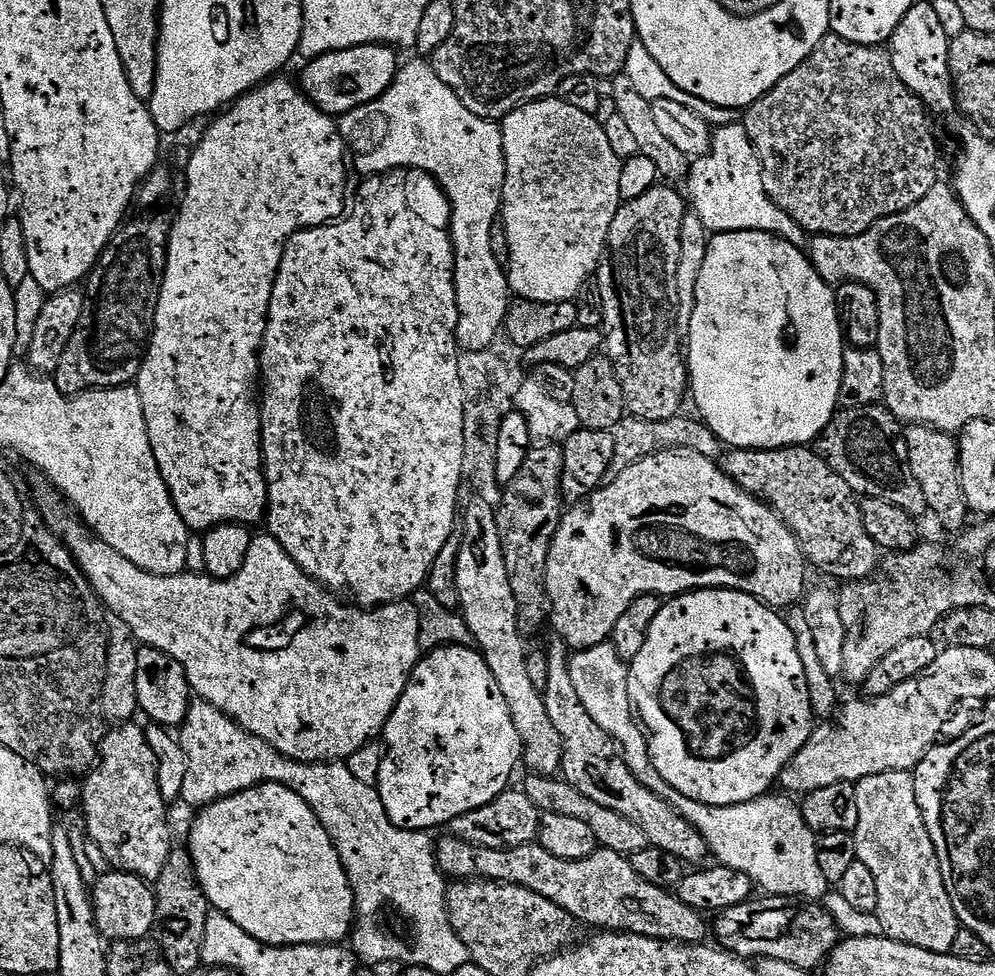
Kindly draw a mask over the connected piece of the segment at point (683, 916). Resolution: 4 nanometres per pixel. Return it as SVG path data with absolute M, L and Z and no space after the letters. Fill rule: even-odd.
M445 836L444 841L436 844L436 861L445 877L453 881L483 878L503 884L517 884L526 890L542 894L542 898L550 898L550 902L562 906L562 910L570 913L577 922L584 923L585 920L586 923L593 924L593 929L596 930L633 932L635 936L670 940L673 944L703 944L709 939L710 920L707 920L709 917L705 913L684 905L669 889L650 886L650 882L646 882L646 878L638 874L629 857L609 848L597 847L596 852L586 858L567 860L554 858L554 854L550 854L550 850L546 850L539 842L523 844L517 848L475 848L473 844L459 840L457 836Z

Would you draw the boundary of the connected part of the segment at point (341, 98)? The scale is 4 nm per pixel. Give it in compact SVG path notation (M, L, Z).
M367 44L322 54L303 65L305 68L302 91L329 116L345 116L357 106L374 102L392 85L398 67L395 54L397 55L387 44Z

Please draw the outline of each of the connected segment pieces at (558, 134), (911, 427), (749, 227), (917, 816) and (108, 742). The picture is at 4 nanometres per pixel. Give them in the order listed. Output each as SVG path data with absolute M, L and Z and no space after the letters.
M545 98L543 100L529 100L527 104L520 105L513 112L508 113L502 121L500 133L502 134L502 142L504 143L504 157L506 158L506 182L504 183L504 203L502 205L502 228L504 224L504 232L508 235L508 264L506 260L506 271L508 273L508 287L521 300L533 300L534 302L562 302L563 300L575 301L576 295L580 292L580 287L588 280L588 275L595 273L601 267L602 261L606 255L608 246L608 235L610 234L610 222L614 222L614 214L618 214L622 203L619 196L619 183L622 175L622 156L616 153L616 148L612 145L612 140L608 137L608 132L598 122L599 119L590 113L582 113L577 107L570 106L567 102L562 102L555 98Z
M909 424L903 433L908 447L910 470L914 470L914 478L918 478L922 494L926 494L928 512L936 515L952 534L959 533L969 523L970 509L960 485L960 446L957 437L939 432L927 424Z
M743 123L734 125L722 125L717 127L712 133L712 147L709 148L705 156L697 156L691 161L688 175L686 177L686 185L688 184L688 192L686 191L687 199L690 201L691 211L698 217L703 224L708 227L709 233L715 234L717 232L768 232L772 236L781 236L786 242L790 242L795 248L803 249L806 244L806 233L804 229L800 228L795 222L794 218L790 218L781 208L772 201L766 194L764 183L762 182L762 166L758 154L754 150L754 146L750 142L750 138L746 134Z
M883 771L855 783L858 803L858 826L853 832L856 856L874 873L874 882L878 882L875 914L882 922L884 936L922 950L948 954L962 925L944 885L937 850L925 828L914 780L915 777L906 771Z
M124 722L105 731L99 760L82 784L82 809L88 836L113 869L154 882L174 847L168 825L169 805L159 793L158 766L147 734L136 722Z

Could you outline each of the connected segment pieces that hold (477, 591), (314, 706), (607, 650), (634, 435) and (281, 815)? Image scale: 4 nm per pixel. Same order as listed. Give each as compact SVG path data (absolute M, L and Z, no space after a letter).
M473 499L472 505L462 512L462 528L460 549L456 552L456 592L460 595L459 611L464 617L466 626L470 626L475 647L483 656L486 666L490 666L490 674L494 674L494 682L498 682L498 690L502 690L502 698L506 698L506 706L510 706L510 718L514 718L514 726L518 726L518 734L524 747L523 763L528 764L527 771L538 776L556 776L561 771L560 763L564 757L562 738L558 730L554 730L554 722L550 722L550 714L546 714L544 694L530 682L526 671L526 658L529 649L524 648L525 637L520 635L518 626L518 610L514 602L514 590L510 590L510 578L506 574L506 562L502 558L502 542L498 534L496 509L481 500Z
M56 498L56 501L48 500L42 504L42 518L46 523L48 523L49 528L56 533L64 542L64 547L71 552L72 556L76 559L76 564L79 566L80 571L83 572L84 576L88 579L88 583L92 585L92 588L96 592L97 596L100 597L105 609L115 619L126 622L126 626L130 626L130 630L136 635L137 641L141 645L147 646L149 648L157 648L162 650L166 654L170 654L170 658L174 658L174 662L178 662L182 666L182 670L186 674L188 679L188 685L192 687L193 693L203 703L213 704L218 710L222 710L225 714L229 716L238 726L242 726L250 734L254 734L258 738L265 740L270 746L274 746L274 750L278 750L282 755L287 756L290 760L299 760L302 764L323 764L325 762L344 762L347 761L348 757L354 754L354 750L362 750L362 746L373 743L383 733L386 722L390 718L390 714L394 710L394 706L402 698L402 694L406 690L408 685L408 679L412 677L413 670L416 669L416 665L420 663L422 659L422 649L420 647L420 619L418 618L418 610L416 609L415 603L412 602L401 602L399 604L382 604L379 608L362 608L359 606L349 606L347 603L339 604L335 600L337 597L333 595L329 589L325 588L323 584L317 584L311 576L307 576L301 568L294 563L290 558L290 554L286 554L286 550L282 547L279 542L271 534L263 534L264 536L259 536L259 534L253 535L252 541L250 542L250 550L246 554L246 562L242 566L242 570L238 570L238 574L234 574L234 578L229 580L215 580L214 577L207 574L181 574L179 576L155 576L153 572L147 572L142 570L138 566L134 566L134 562L130 562L126 558L122 558L122 554L118 554L118 550L114 550L110 546L106 546L106 542L102 542L96 536L96 533L89 530L73 513L70 511L69 505L65 503L63 499Z
M610 642L593 648L579 649L569 659L568 669L570 679L574 681L574 687L578 690L578 698L582 698L582 706L586 706L586 710L590 710L590 718L594 718L594 722L598 722L598 726L602 726L602 730L606 730L606 734L610 734L610 738L620 747L620 753L624 755L626 766L630 766L634 778L638 778L638 782L642 782L642 786L646 786L646 790L658 794L670 806L674 806L678 810L678 814L682 814L682 818L686 818L686 822L690 822L698 830L698 834L702 834L702 838L706 838L708 851L714 857L717 865L724 865L730 870L741 871L742 874L748 875L753 885L760 887L761 884L764 887L763 891L769 896L790 896L803 898L808 902L816 902L828 895L830 886L826 882L826 878L822 878L822 870L818 867L817 833L812 831L806 818L800 812L800 804L792 801L795 799L791 795L765 794L745 804L710 806L702 802L694 802L690 798L678 794L678 790L669 786L662 778L662 774L658 774L658 770L654 770L654 762L650 758L648 749L648 737L638 723L638 717L628 693L629 665L618 654L618 650L614 650L614 646Z
M628 414L625 415L623 422L614 429L614 435L616 438L614 458L604 475L605 481L618 478L618 474L622 474L622 470L626 470L631 464L642 458L659 452L669 452L675 448L690 450L694 454L702 454L702 458L710 458L715 461L719 461L726 451L725 445L716 437L714 430L710 430L707 424L699 418L691 420L687 414L665 420L639 420L637 416Z
M259 784L256 788L242 790L233 796L208 804L199 809L196 821L192 824L192 833L186 841L187 847L192 853L192 861L196 867L196 873L200 879L204 893L208 898L208 903L217 912L224 912L230 922L238 922L246 934L258 938L258 942L263 944L273 944L276 948L285 948L286 946L302 946L303 944L339 944L343 945L351 937L354 931L354 925L358 920L358 909L356 906L356 895L352 889L352 884L348 880L346 870L340 861L338 850L330 838L330 834L322 826L322 822L310 810L310 806L294 790L290 790L281 784Z

